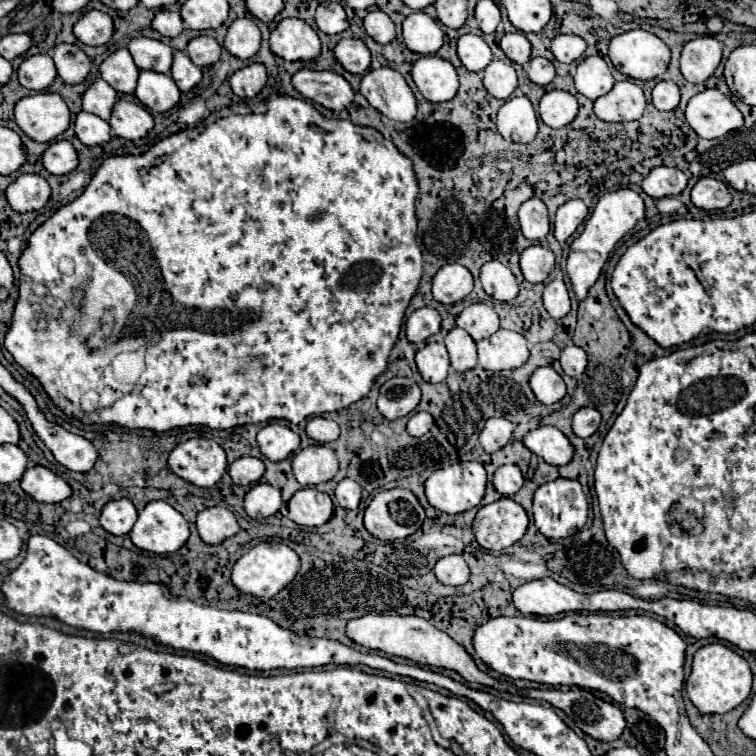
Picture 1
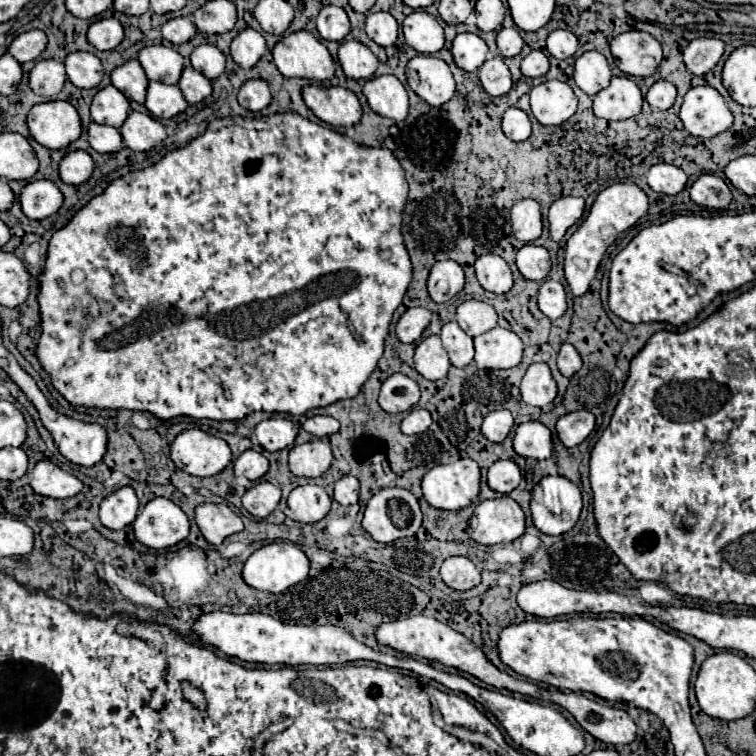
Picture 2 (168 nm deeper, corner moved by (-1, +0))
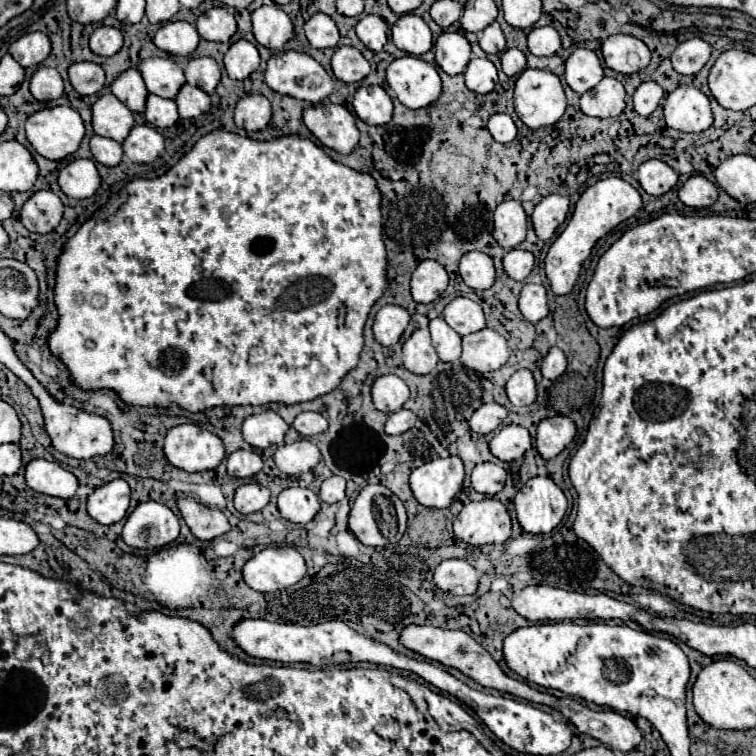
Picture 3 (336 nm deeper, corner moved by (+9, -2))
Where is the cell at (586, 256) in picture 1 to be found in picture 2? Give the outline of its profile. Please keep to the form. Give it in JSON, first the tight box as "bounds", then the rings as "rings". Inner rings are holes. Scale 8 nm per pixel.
{"bounds":[564,181,648,295],"rings":[[[632,181],[614,183],[614,185],[606,187],[596,197],[594,205],[590,207],[588,217],[572,233],[572,237],[566,241],[566,249],[564,249],[564,275],[566,275],[566,281],[568,281],[572,295],[584,295],[588,291],[592,279],[596,277],[596,269],[598,269],[608,245],[614,243],[618,233],[636,225],[636,221],[640,217],[644,217],[646,213],[648,213],[648,197]]]}

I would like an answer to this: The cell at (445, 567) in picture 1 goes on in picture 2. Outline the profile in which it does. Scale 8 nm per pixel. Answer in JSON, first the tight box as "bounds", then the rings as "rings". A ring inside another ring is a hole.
{"bounds":[440,557,480,591],"rings":[[[448,557],[440,567],[440,577],[456,591],[468,591],[480,583],[480,571],[468,557]]]}

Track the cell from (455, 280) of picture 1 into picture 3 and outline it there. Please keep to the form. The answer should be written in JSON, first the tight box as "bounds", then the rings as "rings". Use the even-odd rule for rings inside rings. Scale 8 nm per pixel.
{"bounds":[410,261,448,303],"rings":[[[422,261],[412,273],[410,289],[416,303],[436,301],[448,287],[448,273],[436,261]]]}

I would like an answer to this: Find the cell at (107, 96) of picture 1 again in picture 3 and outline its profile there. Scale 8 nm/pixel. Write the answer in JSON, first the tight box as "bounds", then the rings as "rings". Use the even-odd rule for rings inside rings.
{"bounds":[92,93,134,143],"rings":[[[104,93],[92,105],[92,127],[94,133],[122,143],[134,127],[134,117],[132,111],[112,93]]]}

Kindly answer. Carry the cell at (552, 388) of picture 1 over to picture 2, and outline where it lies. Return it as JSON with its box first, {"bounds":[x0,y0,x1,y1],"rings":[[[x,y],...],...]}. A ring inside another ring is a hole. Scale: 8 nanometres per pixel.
{"bounds":[520,363,556,407],"rings":[[[532,363],[522,377],[520,395],[528,405],[544,407],[554,401],[556,397],[556,381],[550,375],[546,363]]]}

